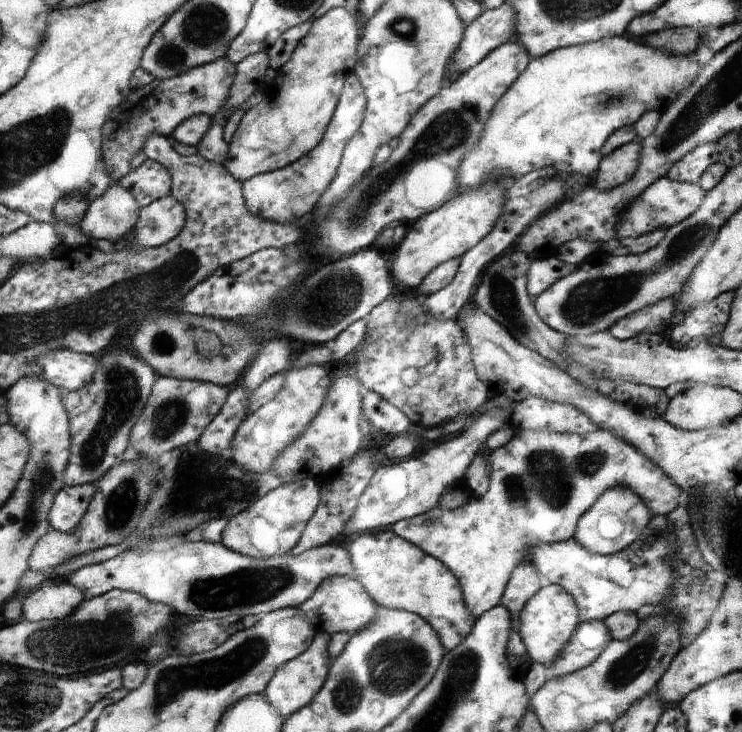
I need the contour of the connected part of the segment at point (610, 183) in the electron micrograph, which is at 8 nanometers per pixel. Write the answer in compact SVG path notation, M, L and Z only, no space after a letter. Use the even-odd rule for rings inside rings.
M632 141L603 156L596 174L596 187L599 191L614 190L626 184L640 166L642 143Z

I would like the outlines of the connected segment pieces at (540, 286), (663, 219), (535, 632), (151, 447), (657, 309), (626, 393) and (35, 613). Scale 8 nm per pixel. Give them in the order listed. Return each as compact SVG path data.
M556 257L532 260L527 274L528 291L530 296L537 297L548 290L554 282L572 274L578 266L560 262Z
M662 177L653 182L644 193L638 196L632 205L626 208L620 216L620 224L617 226L617 235L620 238L644 236L654 230L668 229L684 221L691 214L697 212L704 202L706 190L702 183L683 183L673 181L668 177Z
M545 583L537 594L529 599L519 616L519 634L527 649L531 660L544 664L547 667L547 678L552 678L551 666L564 652L564 648L578 626L580 614L572 595L553 583Z
M156 377L145 410L133 426L130 444L144 458L160 458L164 452L200 440L202 433L221 412L228 400L228 388L204 381Z
M660 300L658 304L634 312L618 320L610 329L606 330L616 339L627 340L641 333L666 333L674 316L676 306L673 300Z
M618 383L611 393L611 399L621 403L642 416L663 417L668 409L670 398L665 389L639 383Z
M70 582L44 586L26 597L22 620L64 620L86 599L84 592Z

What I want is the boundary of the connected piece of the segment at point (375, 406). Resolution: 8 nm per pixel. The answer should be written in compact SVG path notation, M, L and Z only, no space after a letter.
M364 391L361 402L362 415L374 431L395 435L407 432L410 424L408 418L380 394Z

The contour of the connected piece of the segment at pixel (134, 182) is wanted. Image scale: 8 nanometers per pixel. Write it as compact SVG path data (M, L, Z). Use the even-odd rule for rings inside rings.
M148 158L116 183L126 188L141 207L172 193L172 175L169 169Z

